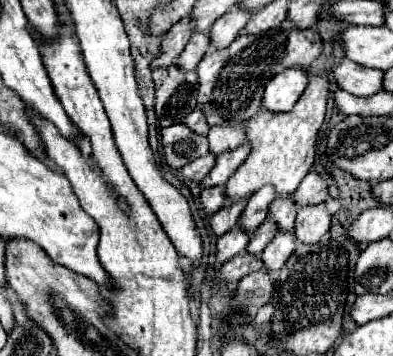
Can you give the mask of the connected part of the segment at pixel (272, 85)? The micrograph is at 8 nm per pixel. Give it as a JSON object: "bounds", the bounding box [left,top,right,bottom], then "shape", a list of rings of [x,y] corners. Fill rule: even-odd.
{"bounds":[264,67,308,113],"shape":[[[286,67],[266,85],[264,91],[264,109],[280,113],[290,111],[300,99],[302,91],[308,85],[308,69],[306,67]]]}

